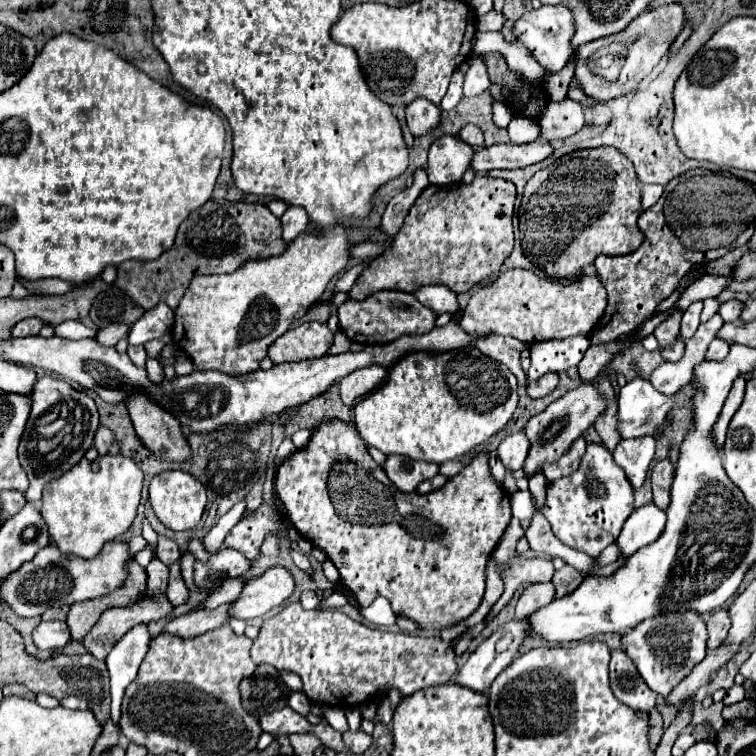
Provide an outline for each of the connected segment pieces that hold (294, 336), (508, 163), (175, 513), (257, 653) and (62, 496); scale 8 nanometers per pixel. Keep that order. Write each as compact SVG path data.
M302 323L278 337L270 345L268 357L272 363L292 363L296 359L320 357L328 353L332 339L334 333L324 323Z
M536 139L526 145L492 145L476 151L470 167L474 173L484 173L490 169L518 169L528 167L546 159L552 153L552 145L544 139Z
M164 471L150 483L150 503L162 525L172 531L188 531L194 529L202 519L202 513L206 509L206 489L196 477L186 471Z
M300 603L286 605L280 613L266 619L260 627L260 635L252 645L252 659L256 663L270 663L276 669L288 669L300 675L304 683L304 693L310 701L320 705L334 705L340 709L360 707L368 701L374 701L382 695L382 691L400 689L402 697L408 697L424 687L450 683L452 675L458 669L456 661L456 641L444 641L440 637L422 637L408 633L388 633L380 629L370 629L354 619L350 619L342 611L322 609L322 611L306 611Z
M106 455L96 461L82 459L68 475L44 487L40 515L46 521L50 539L66 555L96 557L104 543L114 541L130 529L140 503L142 479L140 467L124 455Z

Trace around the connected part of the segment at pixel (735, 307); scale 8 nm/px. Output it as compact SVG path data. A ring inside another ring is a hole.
M726 301L720 305L718 313L724 317L724 321L736 321L740 317L742 309L744 309L744 305L740 301Z

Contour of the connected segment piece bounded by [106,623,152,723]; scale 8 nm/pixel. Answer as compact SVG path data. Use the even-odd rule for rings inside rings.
M140 623L132 627L120 639L110 655L106 657L106 665L110 671L110 693L112 693L112 721L118 723L120 719L120 701L124 695L124 689L134 681L150 645L150 633L148 625Z

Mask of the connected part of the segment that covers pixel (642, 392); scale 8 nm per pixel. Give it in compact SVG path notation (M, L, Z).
M636 377L636 379L628 381L618 393L618 433L620 433L620 437L634 439L634 437L642 437L642 435L654 435L660 421L668 413L668 405L670 407L684 407L684 409L692 411L692 403L694 403L692 397L696 395L696 391L698 389L692 387L692 383L688 383L676 395L664 395L664 393L656 391L652 387L652 383L646 379Z

